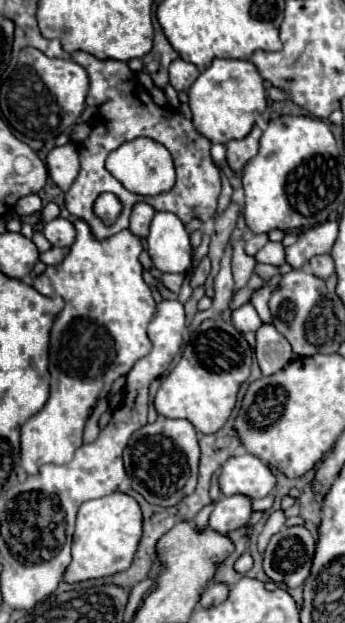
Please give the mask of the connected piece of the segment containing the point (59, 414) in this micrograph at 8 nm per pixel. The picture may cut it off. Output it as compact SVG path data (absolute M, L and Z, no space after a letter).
M75 220L73 226L75 226L75 230L77 230L77 238L75 238L75 242L73 242L73 246L71 246L67 258L65 258L61 264L57 264L57 266L49 266L49 268L47 268L39 278L35 278L35 282L33 282L33 288L35 288L39 294L43 294L43 296L61 296L61 298L65 300L65 306L63 306L63 310L57 314L55 324L53 324L53 328L51 328L51 344L49 344L51 394L49 394L49 400L47 400L47 404L43 406L41 412L37 412L33 418L29 418L29 420L21 426L21 466L23 466L23 470L27 472L27 476L39 474L39 468L41 468L45 462L71 462L71 460L73 460L75 450L83 446L83 426L85 426L87 418L91 416L91 412L93 412L93 408L95 408L95 404L97 404L97 400L99 400L99 394L103 394L103 390L105 390L111 382L115 382L117 378L121 378L123 374L127 374L127 372L131 370L131 366L133 366L137 360L141 360L145 354L149 354L149 350L151 350L151 342L149 342L149 338L147 338L147 326L149 326L149 322L155 318L157 302L155 302L155 298L153 298L153 294L151 294L151 288L143 282L143 266L141 266L141 262L139 262L139 254L143 252L141 240L139 240L131 230L123 230L123 232L119 232L119 234L115 234L113 238L109 238L107 242L97 242L97 240L91 236L91 230L89 230L89 226L87 226L83 220Z

